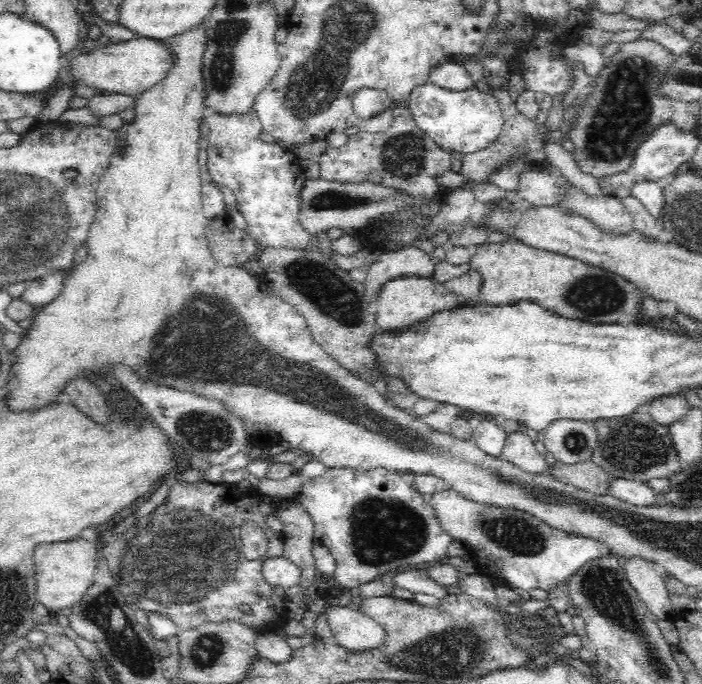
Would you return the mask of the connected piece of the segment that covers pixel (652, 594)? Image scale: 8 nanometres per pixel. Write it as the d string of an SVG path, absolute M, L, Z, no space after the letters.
M635 556L623 561L624 571L629 583L635 588L639 599L654 616L669 620L672 614L672 602L668 599L664 573L652 562Z

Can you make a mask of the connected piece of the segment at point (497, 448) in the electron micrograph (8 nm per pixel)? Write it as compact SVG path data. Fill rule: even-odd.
M471 416L471 426L477 447L486 454L499 458L507 437L503 425L489 417Z

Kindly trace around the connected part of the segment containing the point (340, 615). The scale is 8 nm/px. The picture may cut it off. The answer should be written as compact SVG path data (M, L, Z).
M346 606L324 611L332 630L332 641L348 650L376 648L384 640L384 629L374 619Z

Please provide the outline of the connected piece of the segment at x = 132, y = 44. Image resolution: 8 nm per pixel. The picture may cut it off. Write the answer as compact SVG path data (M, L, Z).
M135 36L132 40L112 43L110 46L98 45L92 52L82 51L70 64L70 76L78 85L84 84L102 91L103 94L137 96L163 80L170 66L172 66L172 57L160 41Z

